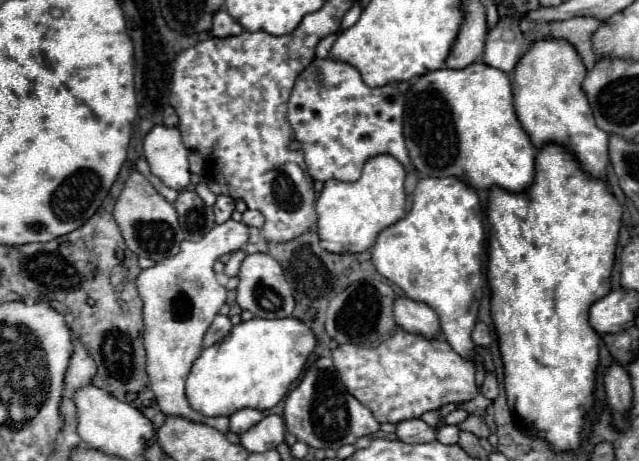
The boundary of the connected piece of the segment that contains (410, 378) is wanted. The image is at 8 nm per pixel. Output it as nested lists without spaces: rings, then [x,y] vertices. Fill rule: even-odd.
[[[397,329],[393,337],[379,343],[377,347],[353,347],[353,345],[341,345],[333,353],[333,363],[347,387],[347,391],[359,399],[367,409],[371,409],[373,417],[379,423],[399,423],[403,419],[415,419],[421,417],[427,411],[439,409],[449,403],[465,403],[479,395],[479,389],[475,385],[475,365],[473,361],[467,361],[459,357],[447,341],[443,339],[431,339],[427,341],[421,335]]]

